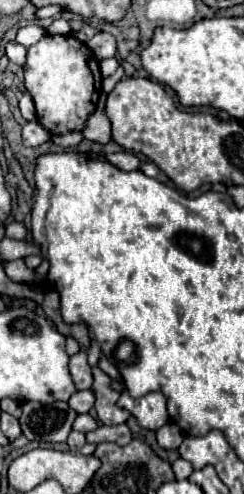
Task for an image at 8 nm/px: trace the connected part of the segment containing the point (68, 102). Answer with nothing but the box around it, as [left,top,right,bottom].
[25,35,101,135]

